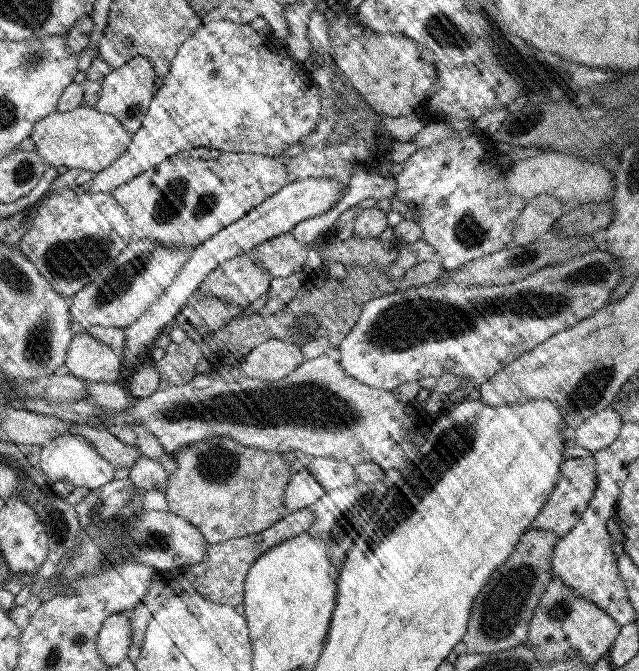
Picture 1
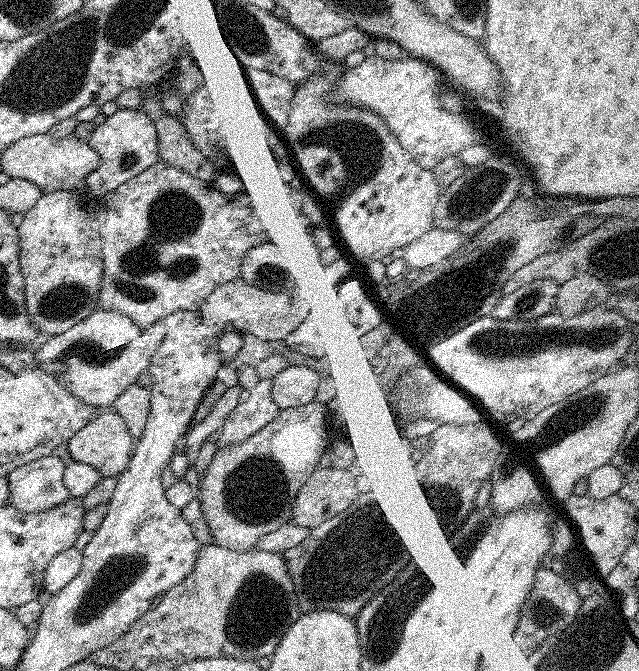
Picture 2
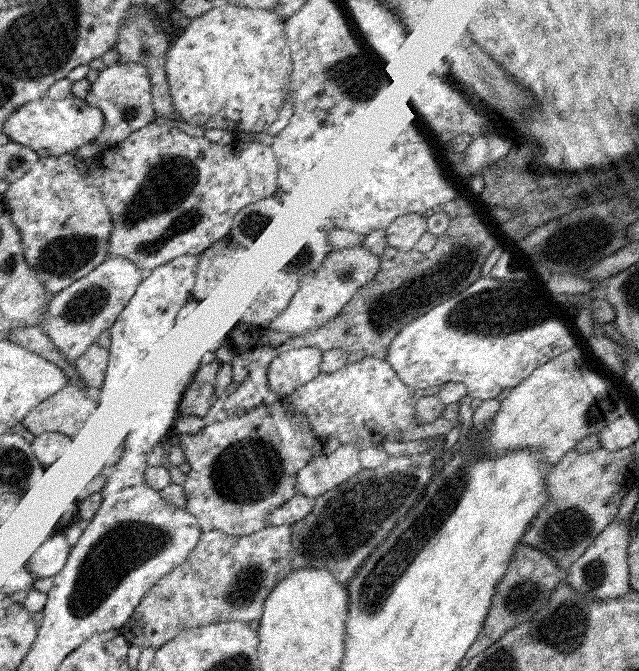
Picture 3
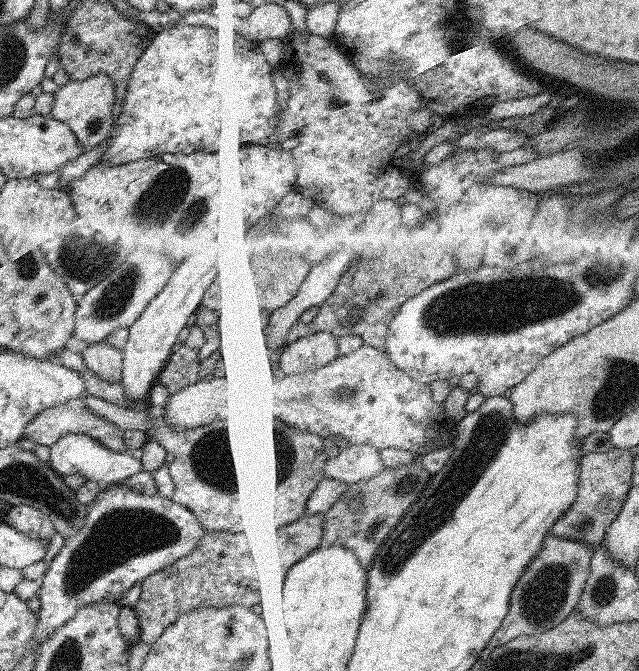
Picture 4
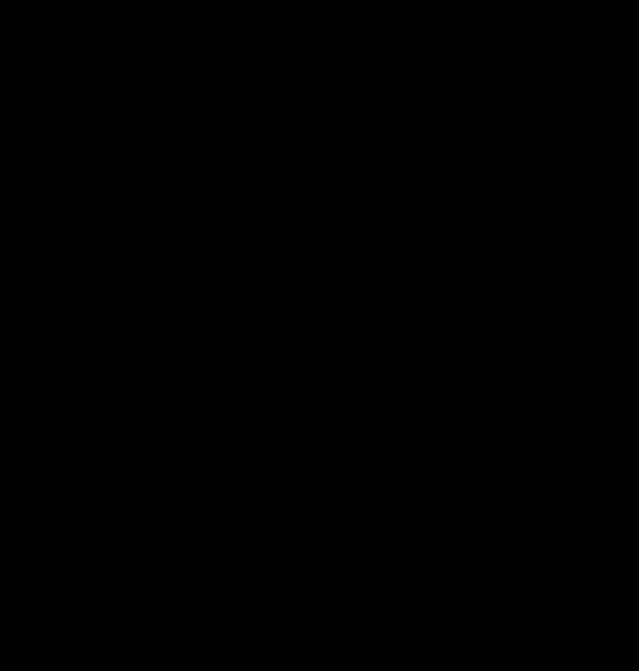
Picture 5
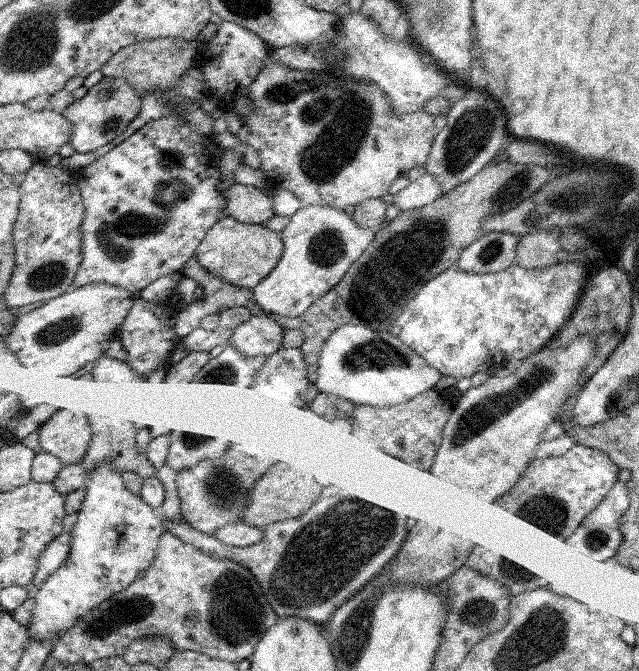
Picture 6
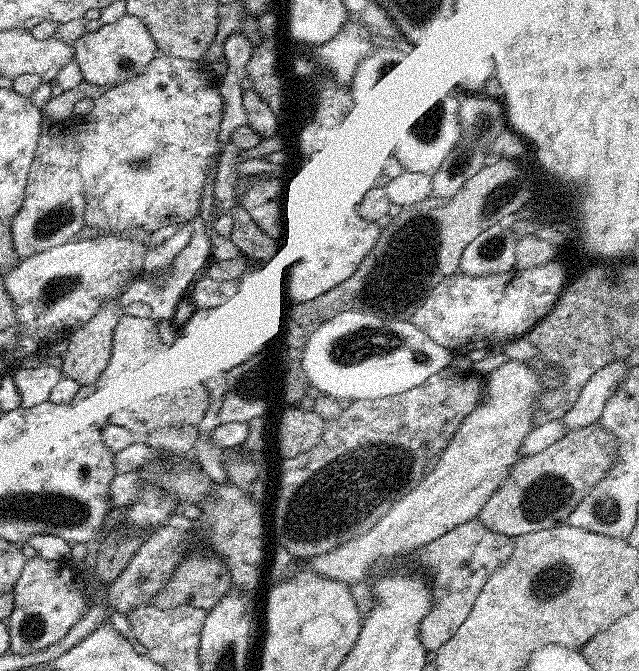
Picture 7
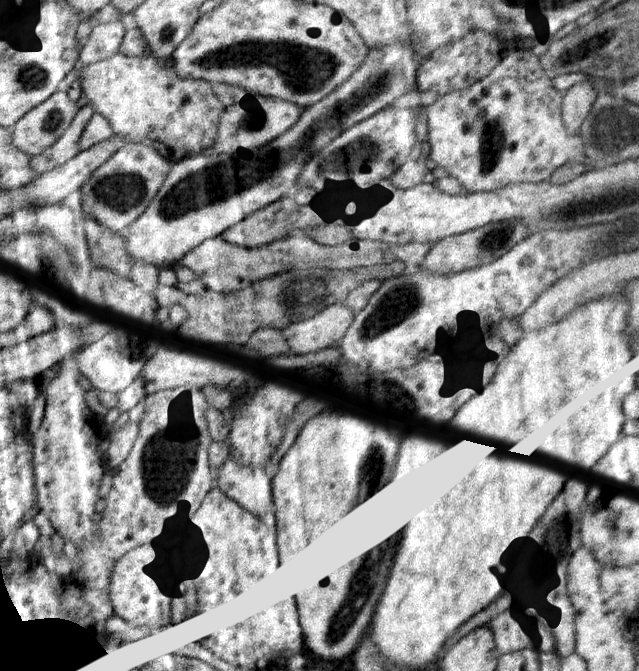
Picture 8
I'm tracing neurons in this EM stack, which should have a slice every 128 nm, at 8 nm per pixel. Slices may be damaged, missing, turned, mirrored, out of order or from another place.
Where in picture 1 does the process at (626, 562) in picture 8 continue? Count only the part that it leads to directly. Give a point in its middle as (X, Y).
(585, 561)

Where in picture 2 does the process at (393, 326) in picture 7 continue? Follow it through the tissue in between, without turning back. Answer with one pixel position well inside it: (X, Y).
(426, 394)

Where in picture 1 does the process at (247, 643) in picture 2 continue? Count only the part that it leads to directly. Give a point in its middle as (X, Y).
(221, 577)

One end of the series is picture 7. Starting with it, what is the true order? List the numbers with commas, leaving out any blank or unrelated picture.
7, 6, 2, 3, 4, 1, 8

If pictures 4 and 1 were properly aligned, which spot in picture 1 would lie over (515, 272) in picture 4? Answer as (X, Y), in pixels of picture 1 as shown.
(482, 280)

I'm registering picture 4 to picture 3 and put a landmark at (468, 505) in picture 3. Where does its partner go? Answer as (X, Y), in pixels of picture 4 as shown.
(482, 500)

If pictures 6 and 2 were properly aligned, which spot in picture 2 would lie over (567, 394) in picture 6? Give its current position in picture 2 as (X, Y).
(589, 445)

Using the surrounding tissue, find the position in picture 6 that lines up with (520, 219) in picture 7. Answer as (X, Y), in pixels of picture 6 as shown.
(520, 228)

